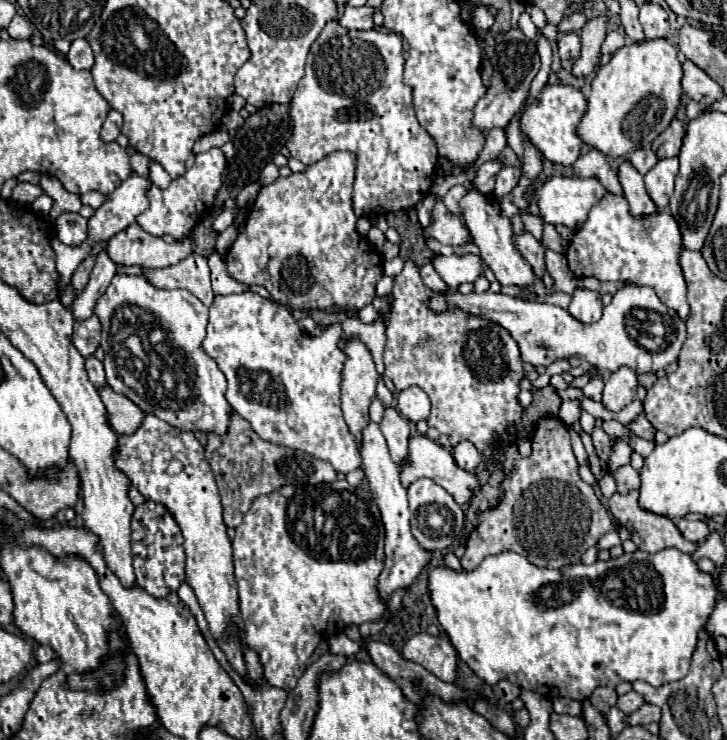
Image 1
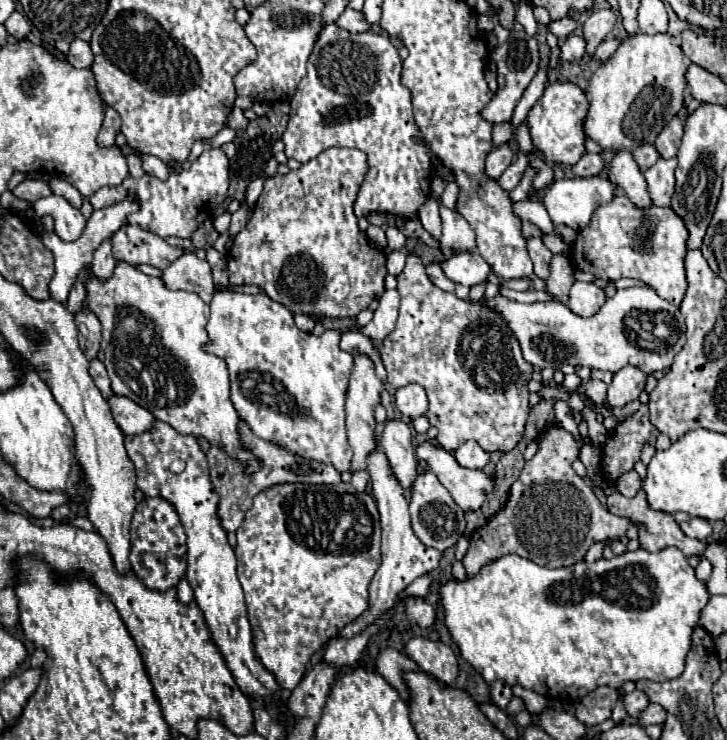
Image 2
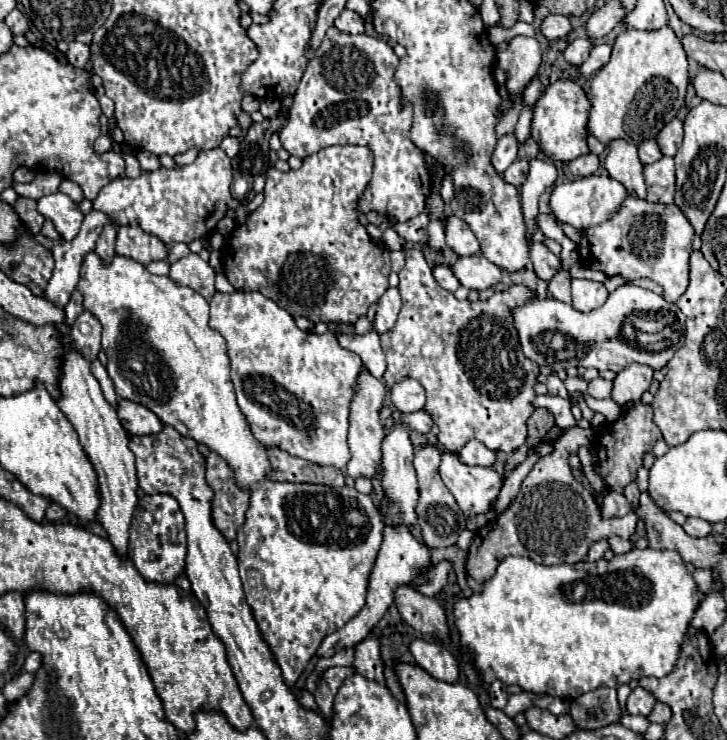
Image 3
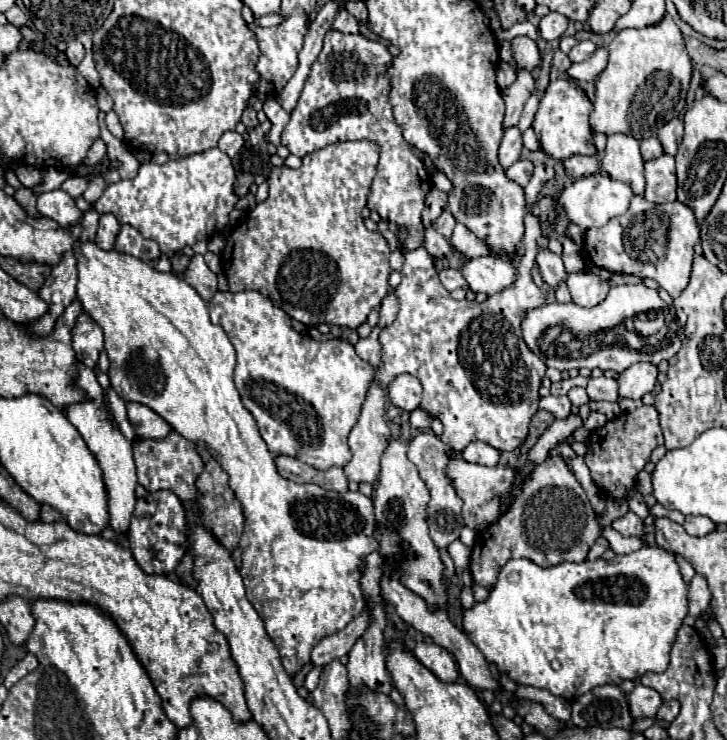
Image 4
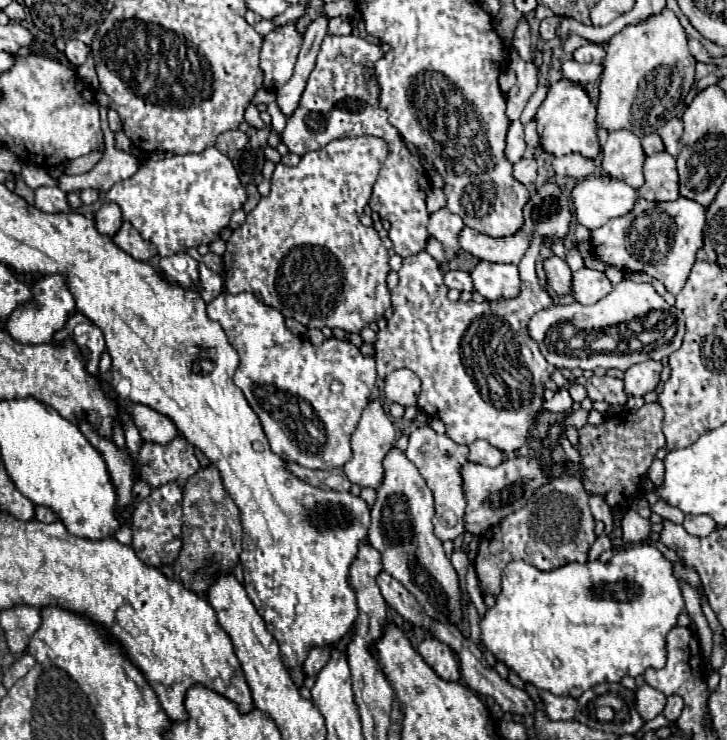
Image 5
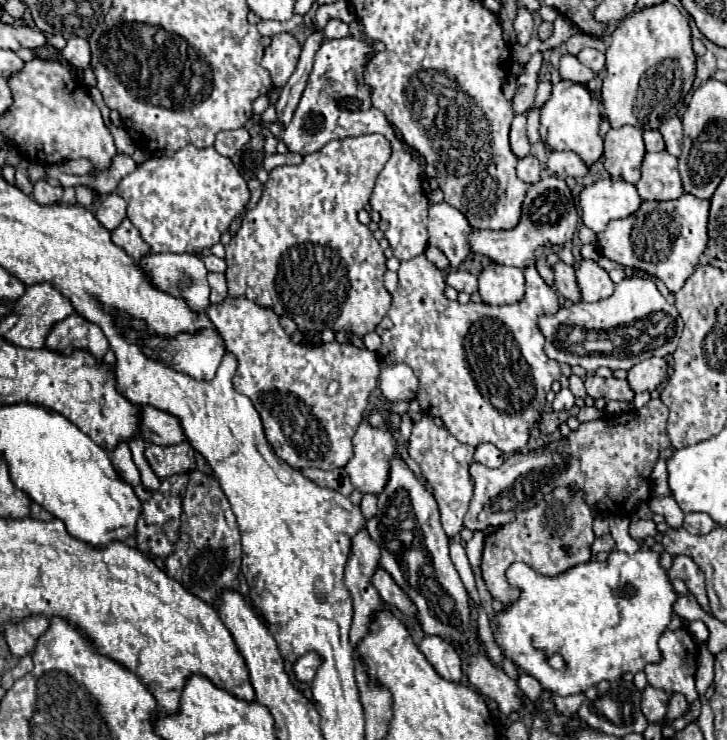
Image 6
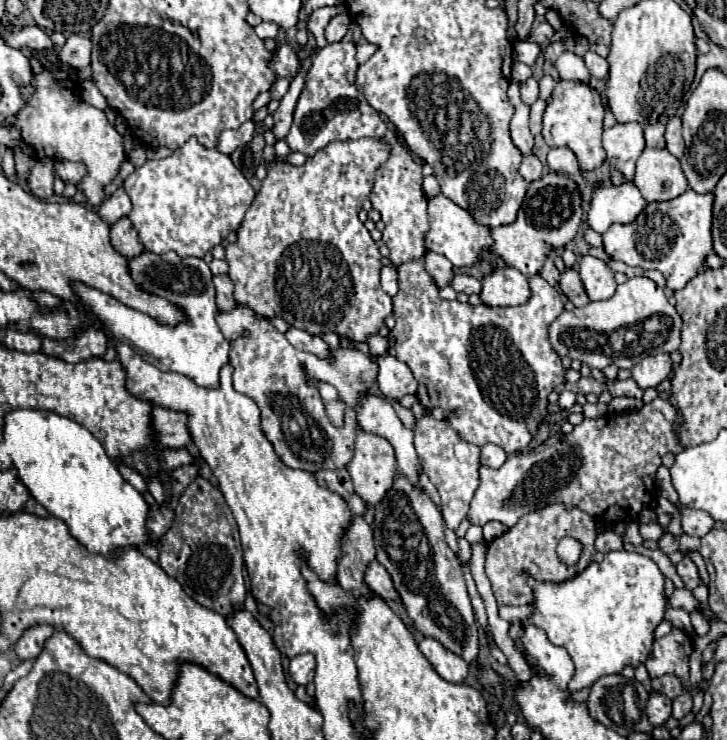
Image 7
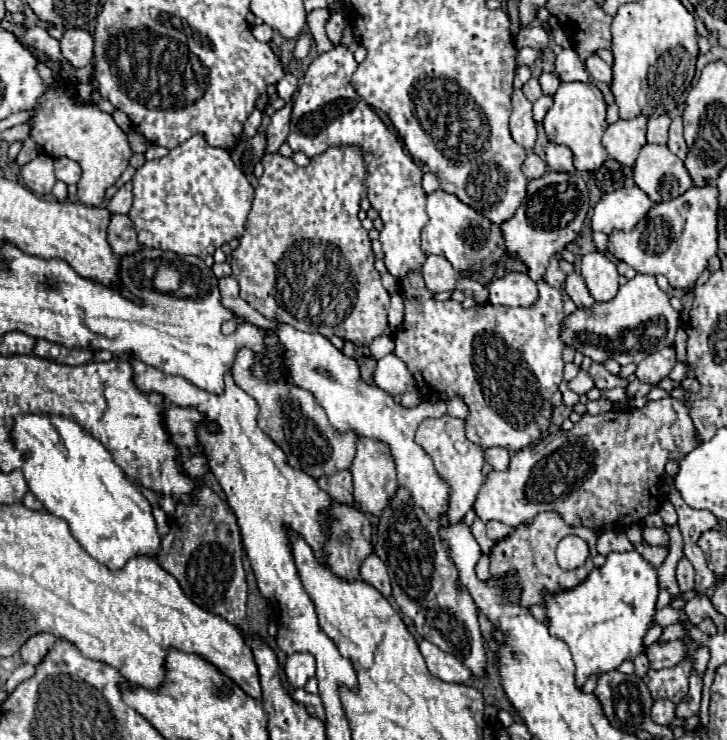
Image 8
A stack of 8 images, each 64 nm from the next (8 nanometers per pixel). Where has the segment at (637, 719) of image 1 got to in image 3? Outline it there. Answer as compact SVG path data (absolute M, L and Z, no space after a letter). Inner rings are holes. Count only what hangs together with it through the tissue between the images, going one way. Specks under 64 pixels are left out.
M656 704L654 706L654 712L650 712L650 716L648 716L648 722L656 722L656 724L666 724L668 720L670 720L670 716L672 716L672 712L670 712L670 708L666 706L666 704Z

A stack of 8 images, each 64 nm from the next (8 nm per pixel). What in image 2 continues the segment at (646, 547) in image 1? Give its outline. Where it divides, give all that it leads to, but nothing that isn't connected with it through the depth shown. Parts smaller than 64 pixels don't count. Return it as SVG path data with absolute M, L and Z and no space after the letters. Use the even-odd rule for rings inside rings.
M640 490L634 498L624 498L620 492L616 492L616 494L608 496L606 506L608 506L608 510L610 510L612 514L622 516L622 518L628 518L628 520L632 520L634 524L638 524L638 528L640 528L640 530L638 530L638 532L640 532L640 546L642 546L644 550L648 550L648 552L658 552L658 550L662 550L662 548L676 546L676 548L680 548L686 556L692 556L692 554L700 554L700 552L704 550L704 542L688 538L688 536L680 530L680 526L676 524L676 520L674 520L670 514L652 510L652 508L648 506L646 496L644 496L642 490Z

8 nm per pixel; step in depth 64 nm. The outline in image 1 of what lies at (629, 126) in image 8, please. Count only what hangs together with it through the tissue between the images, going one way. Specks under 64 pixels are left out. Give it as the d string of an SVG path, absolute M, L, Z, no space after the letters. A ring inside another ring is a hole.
M624 162L618 168L618 178L624 188L624 198L630 204L630 214L634 218L638 218L638 216L646 218L646 216L658 214L656 204L650 200L646 188L644 188L644 176L638 174L638 170L630 162Z

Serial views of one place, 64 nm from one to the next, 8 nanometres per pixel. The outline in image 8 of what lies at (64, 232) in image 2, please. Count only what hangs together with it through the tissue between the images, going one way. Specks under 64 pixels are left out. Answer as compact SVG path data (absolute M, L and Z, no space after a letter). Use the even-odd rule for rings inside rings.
M40 154L26 166L22 166L22 182L24 186L38 194L38 196L50 196L52 186L56 182L54 168L52 168L52 158L46 154Z

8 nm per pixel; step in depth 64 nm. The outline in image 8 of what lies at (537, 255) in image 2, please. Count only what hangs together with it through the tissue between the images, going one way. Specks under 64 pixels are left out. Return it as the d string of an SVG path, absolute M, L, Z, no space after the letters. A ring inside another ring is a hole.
M572 272L566 276L564 290L574 300L574 304L578 308L590 308L594 304L594 298L590 296L590 292L588 292L588 288L586 288L586 284L578 272Z

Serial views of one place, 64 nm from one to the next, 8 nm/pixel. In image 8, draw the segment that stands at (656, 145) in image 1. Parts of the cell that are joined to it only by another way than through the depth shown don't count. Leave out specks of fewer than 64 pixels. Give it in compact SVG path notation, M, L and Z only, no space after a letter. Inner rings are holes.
M676 116L676 118L672 120L672 124L670 124L668 148L670 148L670 152L674 152L678 158L682 158L682 160L686 158L688 148L686 148L686 142L684 142L684 138L682 138L682 118L680 118L680 116Z

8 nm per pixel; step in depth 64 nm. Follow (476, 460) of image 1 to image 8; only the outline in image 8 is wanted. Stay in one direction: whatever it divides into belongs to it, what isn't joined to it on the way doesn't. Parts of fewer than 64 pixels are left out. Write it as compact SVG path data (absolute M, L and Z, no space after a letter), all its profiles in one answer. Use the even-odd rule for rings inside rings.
M486 448L484 450L484 460L494 468L494 470L506 470L510 456L506 448Z

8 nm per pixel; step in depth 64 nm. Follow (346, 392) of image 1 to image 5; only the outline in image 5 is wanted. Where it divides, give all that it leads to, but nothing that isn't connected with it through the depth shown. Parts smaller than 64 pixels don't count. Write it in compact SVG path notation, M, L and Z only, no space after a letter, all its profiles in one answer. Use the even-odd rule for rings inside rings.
M378 398L370 400L370 404L364 408L362 412L362 418L352 434L352 460L344 466L344 472L348 476L348 480L352 484L358 484L360 488L362 486L368 486L368 488L378 488L380 482L382 482L382 476L384 476L384 468L382 468L382 458L386 456L386 452L394 446L394 438L396 432L394 432L394 426L392 422L388 420L384 408L382 408L382 402Z

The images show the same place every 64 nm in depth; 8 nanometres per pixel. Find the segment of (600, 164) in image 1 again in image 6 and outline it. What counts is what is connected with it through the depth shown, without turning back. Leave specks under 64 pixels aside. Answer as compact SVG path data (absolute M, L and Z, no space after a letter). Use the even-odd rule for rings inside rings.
M552 152L548 158L548 170L558 178L584 178L590 168L574 152Z

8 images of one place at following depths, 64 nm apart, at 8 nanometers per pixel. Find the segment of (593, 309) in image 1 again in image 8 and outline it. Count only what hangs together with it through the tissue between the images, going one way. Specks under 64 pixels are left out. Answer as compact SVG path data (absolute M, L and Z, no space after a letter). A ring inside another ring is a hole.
M600 252L586 254L580 266L582 278L596 302L608 302L618 292L618 272L614 262L606 260Z

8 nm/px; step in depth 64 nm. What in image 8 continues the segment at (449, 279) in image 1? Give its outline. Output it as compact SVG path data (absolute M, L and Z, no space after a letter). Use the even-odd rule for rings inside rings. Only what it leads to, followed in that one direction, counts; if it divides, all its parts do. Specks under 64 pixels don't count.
M506 272L488 284L488 302L502 306L530 306L538 298L536 282L522 272Z

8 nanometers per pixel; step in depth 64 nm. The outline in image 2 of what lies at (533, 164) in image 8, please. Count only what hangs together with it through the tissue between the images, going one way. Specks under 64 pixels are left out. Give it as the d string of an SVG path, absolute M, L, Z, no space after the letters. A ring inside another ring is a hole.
M520 152L520 156L518 156L518 158L504 170L504 174L500 176L500 180L498 180L500 188L506 190L506 192L510 192L510 190L520 182L520 176L524 174L526 166L528 166L528 158Z

